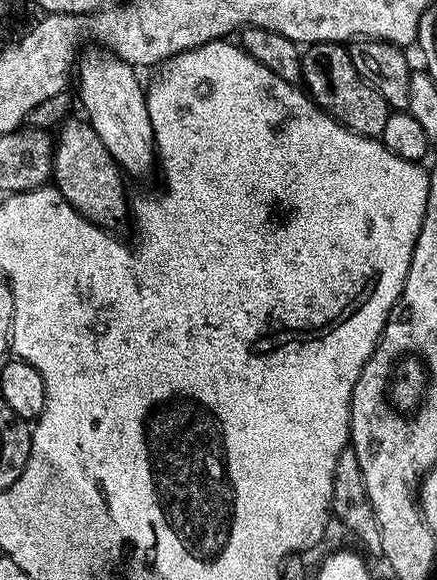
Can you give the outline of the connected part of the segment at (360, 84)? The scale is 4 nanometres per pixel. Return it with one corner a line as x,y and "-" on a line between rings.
311,43
301,52
302,80
304,90
313,99
317,107
321,107
327,115
337,119
349,131
358,135
381,137
384,125
388,125
388,117
392,108
376,93
370,83
362,80
362,75
352,65
349,50
340,43

